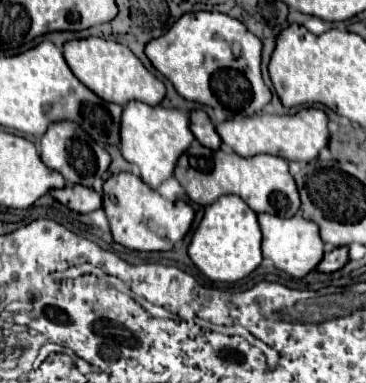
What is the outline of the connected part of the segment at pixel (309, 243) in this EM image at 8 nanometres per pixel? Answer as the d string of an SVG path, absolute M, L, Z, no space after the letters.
M259 213L257 221L261 223L261 233L263 233L263 257L271 259L273 265L291 277L305 277L323 257L323 241L319 237L319 227L313 221L303 219L301 215L293 215L289 219L269 215L269 213Z

